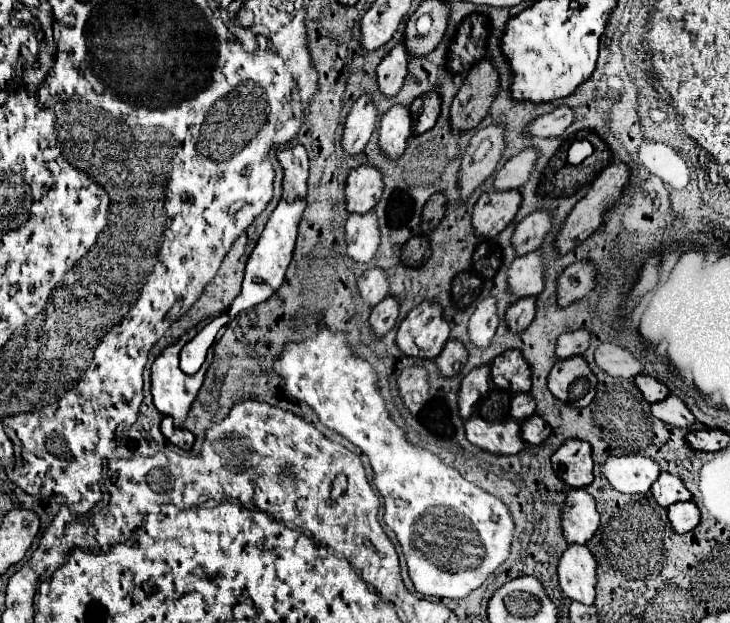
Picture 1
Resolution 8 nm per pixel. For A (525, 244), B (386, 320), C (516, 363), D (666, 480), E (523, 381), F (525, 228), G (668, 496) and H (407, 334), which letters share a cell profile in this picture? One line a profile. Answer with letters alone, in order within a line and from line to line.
A F
B
C E
D G
H

